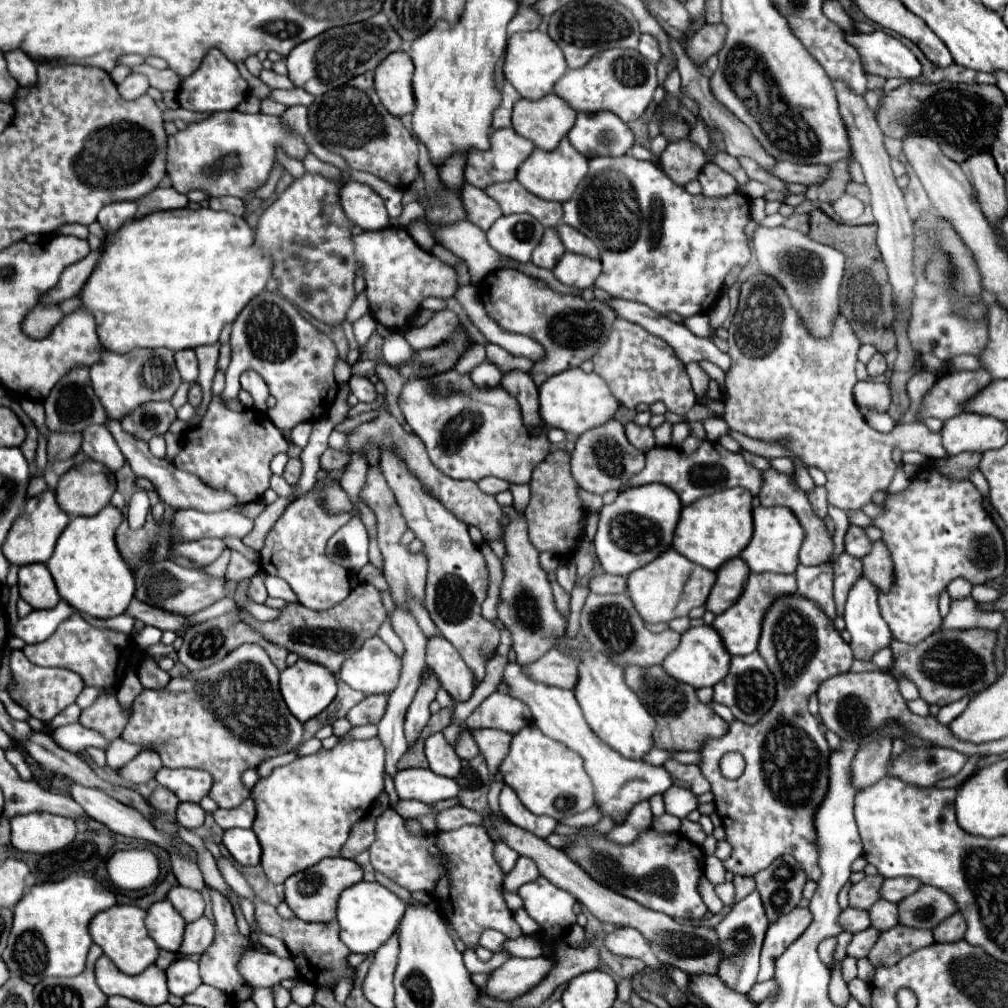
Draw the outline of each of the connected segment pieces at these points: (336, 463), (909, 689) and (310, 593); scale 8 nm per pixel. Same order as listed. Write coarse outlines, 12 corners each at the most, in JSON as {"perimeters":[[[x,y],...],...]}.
{"perimeters":[[[327,448],[321,454],[321,470],[347,468],[349,452]],[[899,680],[899,692],[905,700],[919,698],[911,680]],[[327,479],[291,502],[269,530],[261,568],[309,610],[351,592],[325,554],[351,514],[319,508]]]}

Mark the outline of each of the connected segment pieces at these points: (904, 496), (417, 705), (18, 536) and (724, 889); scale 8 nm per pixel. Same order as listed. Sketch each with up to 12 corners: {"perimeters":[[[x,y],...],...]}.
{"perimeters":[[[927,466],[875,518],[895,564],[893,636],[941,628],[953,578],[1005,572],[973,482]],[[427,676],[405,716],[405,738],[413,746],[431,716],[439,680]],[[55,490],[29,498],[3,554],[13,566],[47,562],[69,516]],[[733,882],[717,886],[715,892],[725,906],[735,904]]]}

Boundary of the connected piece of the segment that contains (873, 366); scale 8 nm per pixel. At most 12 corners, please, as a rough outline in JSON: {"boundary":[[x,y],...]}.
{"boundary":[[877,354],[867,362],[869,376],[887,370],[885,356]]}

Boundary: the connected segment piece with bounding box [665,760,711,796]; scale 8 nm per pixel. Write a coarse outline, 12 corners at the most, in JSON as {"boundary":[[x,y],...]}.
{"boundary":[[667,760],[677,786],[695,796],[711,788],[699,766]]}

